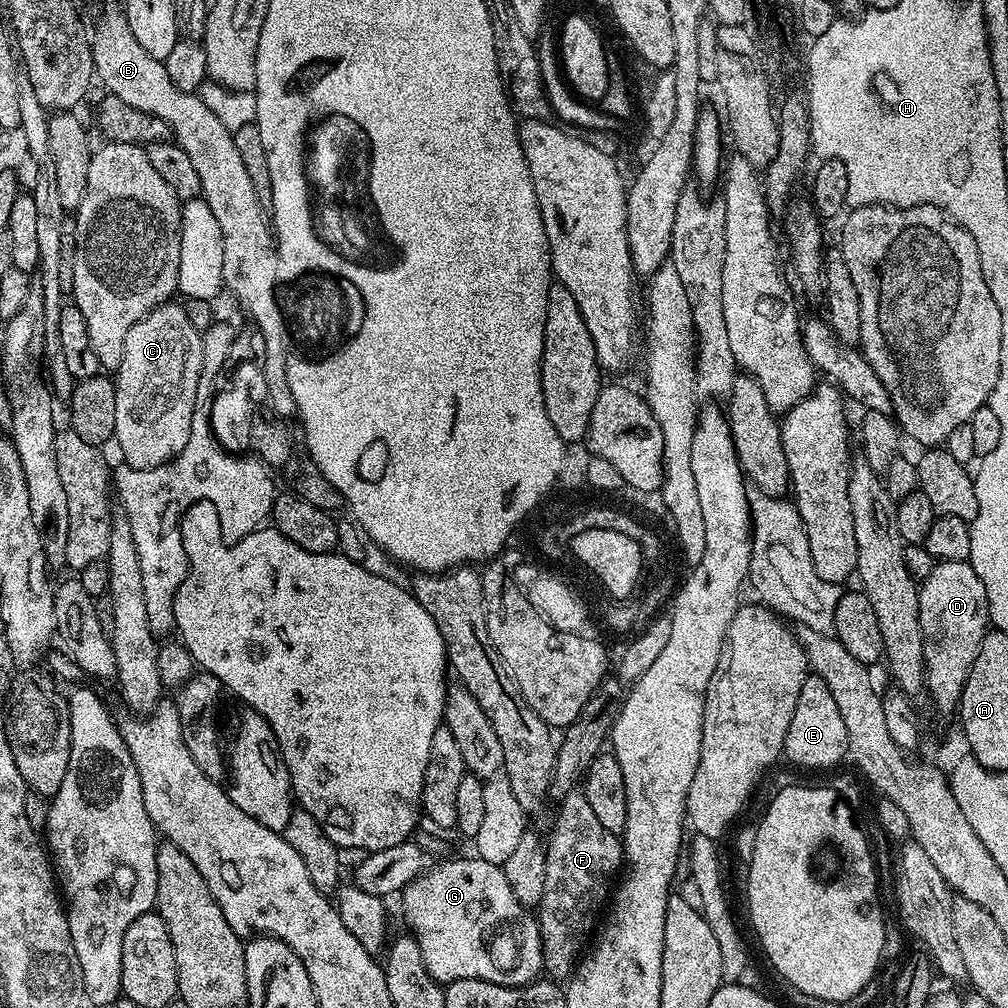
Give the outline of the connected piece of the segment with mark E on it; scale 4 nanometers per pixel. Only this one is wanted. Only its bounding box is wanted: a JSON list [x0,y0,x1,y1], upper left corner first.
[783,674,847,768]

